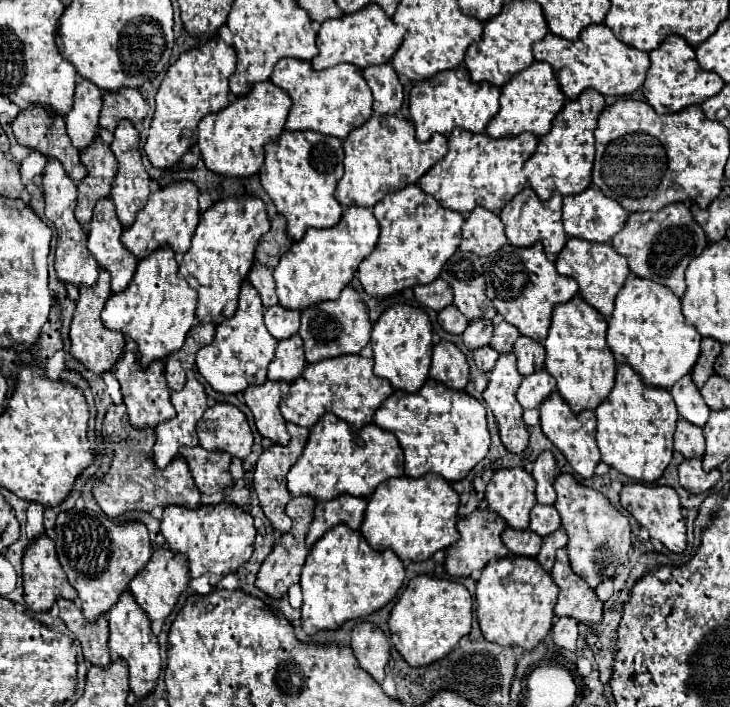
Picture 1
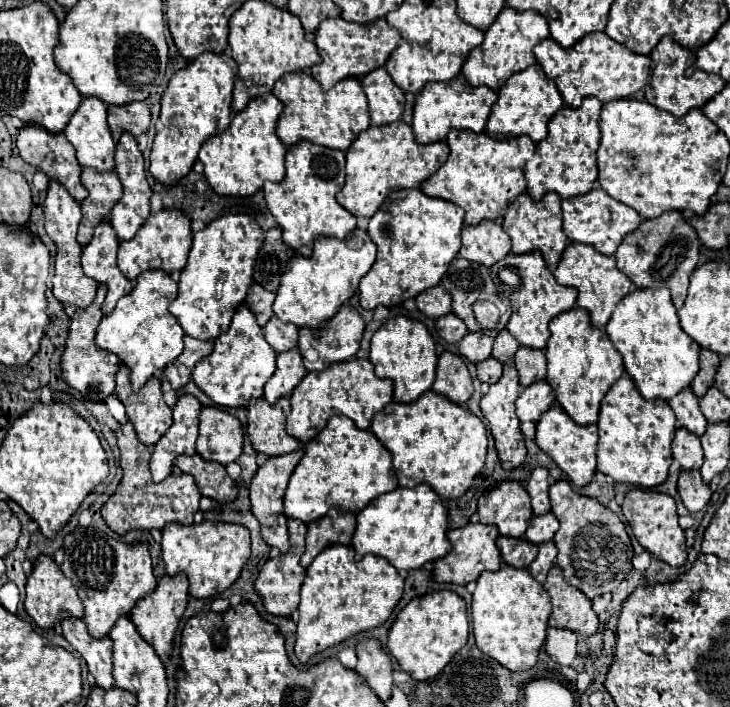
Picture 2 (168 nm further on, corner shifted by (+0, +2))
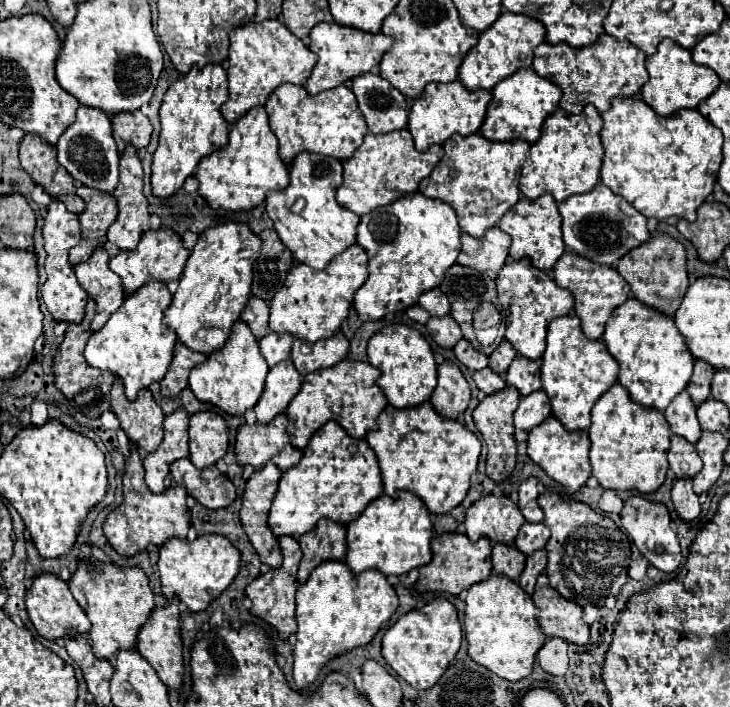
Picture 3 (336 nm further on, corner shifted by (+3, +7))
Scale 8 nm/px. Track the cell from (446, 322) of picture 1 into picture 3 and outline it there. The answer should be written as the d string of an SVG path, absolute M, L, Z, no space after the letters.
M451 316L429 318L427 330L429 330L431 338L433 338L439 346L443 346L443 348L453 348L453 346L463 338L459 324L457 324Z

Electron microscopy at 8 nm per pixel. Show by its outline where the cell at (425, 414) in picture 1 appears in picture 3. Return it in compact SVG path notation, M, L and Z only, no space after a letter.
M429 402L415 408L387 406L377 418L377 428L367 432L365 440L379 458L385 494L395 496L397 490L409 490L417 494L433 514L445 514L461 504L469 490L469 480L477 472L481 454L477 434L459 420L447 420L447 416L435 414Z

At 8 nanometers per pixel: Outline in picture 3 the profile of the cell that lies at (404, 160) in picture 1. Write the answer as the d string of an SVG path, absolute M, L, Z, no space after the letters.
M407 128L383 136L367 132L355 154L343 160L343 184L337 188L337 202L359 216L369 214L371 210L385 206L405 194L417 192L419 182L431 174L441 158L443 146L439 144L433 144L427 152L415 150Z

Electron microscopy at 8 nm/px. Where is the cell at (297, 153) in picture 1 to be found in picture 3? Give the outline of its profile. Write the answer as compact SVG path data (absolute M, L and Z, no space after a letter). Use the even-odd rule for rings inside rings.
M301 152L289 166L289 186L283 192L269 192L267 194L267 214L275 224L275 232L279 234L281 242L293 252L293 258L315 268L323 270L327 262L349 248L355 242L359 216L347 208L343 208L335 200L335 190L341 184L341 162L313 152ZM303 198L305 206L301 212L293 212L293 204Z

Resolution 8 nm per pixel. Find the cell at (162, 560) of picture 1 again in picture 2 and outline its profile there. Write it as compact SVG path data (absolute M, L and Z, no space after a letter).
M182 573L178 577L160 577L158 579L158 587L156 591L142 599L134 611L132 611L132 623L136 625L138 633L142 635L142 639L154 647L154 651L158 653L158 657L172 657L172 647L174 647L174 635L178 629L178 623L182 619L182 613L186 611L188 605L188 581L186 577L182 577Z

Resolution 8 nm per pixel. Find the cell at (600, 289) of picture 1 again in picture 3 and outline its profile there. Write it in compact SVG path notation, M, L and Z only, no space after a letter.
M565 252L553 266L553 276L561 288L567 288L573 294L575 314L581 320L581 328L587 338L595 340L601 338L605 322L611 316L613 308L631 298L631 288L615 268L607 268L603 264L595 264L591 260L581 260L581 258L583 256L575 256L575 252Z

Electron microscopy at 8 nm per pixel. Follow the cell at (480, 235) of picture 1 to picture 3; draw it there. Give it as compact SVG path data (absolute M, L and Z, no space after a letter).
M495 226L495 228L487 230L485 236L481 236L479 240L475 240L473 236L467 236L463 232L461 244L463 244L463 248L461 248L457 262L495 278L509 256L511 236L507 236L499 226Z

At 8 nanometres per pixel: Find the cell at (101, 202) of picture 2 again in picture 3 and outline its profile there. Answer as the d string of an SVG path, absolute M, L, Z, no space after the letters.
M77 186L77 194L85 202L85 210L79 214L81 220L81 244L71 248L69 260L71 264L79 264L87 260L95 246L105 242L107 228L117 218L115 196L109 192L95 192L87 186Z

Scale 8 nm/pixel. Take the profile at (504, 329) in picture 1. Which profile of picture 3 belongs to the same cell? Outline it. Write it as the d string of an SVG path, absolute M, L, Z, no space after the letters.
M501 340L501 344L489 356L489 368L495 370L497 374L501 374L501 372L505 372L509 368L513 358L515 358L515 348L511 346L509 340Z

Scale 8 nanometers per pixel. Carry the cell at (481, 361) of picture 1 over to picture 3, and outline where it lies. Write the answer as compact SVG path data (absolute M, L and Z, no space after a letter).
M483 368L479 372L473 372L473 380L477 384L479 390L483 390L485 394L493 394L501 388L505 388L505 374L497 374L491 368Z

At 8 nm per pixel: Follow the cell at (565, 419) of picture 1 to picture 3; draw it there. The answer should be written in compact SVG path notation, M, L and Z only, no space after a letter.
M549 416L543 424L531 428L527 438L527 454L533 462L537 462L553 480L563 484L569 492L577 492L587 478L591 476L589 462L589 438L585 432L567 432L559 420Z

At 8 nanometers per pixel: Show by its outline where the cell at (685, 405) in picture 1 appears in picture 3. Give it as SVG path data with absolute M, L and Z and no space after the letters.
M687 390L679 392L679 396L675 396L675 400L671 400L671 404L665 408L665 418L671 426L671 432L677 436L683 436L689 442L697 442L701 436L701 428L697 422L697 414L695 414L695 404L691 404L691 396L687 396Z

